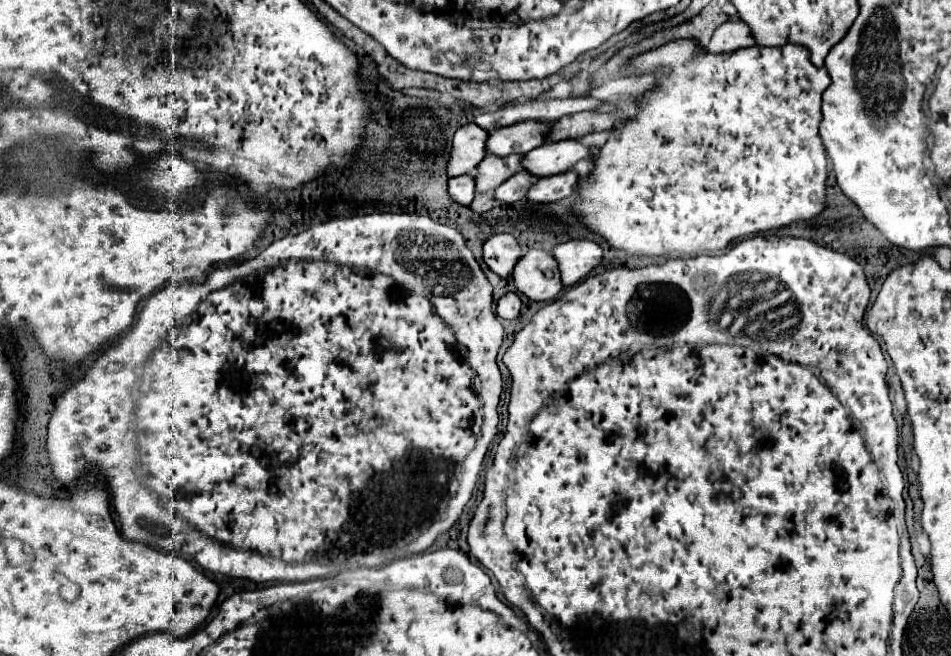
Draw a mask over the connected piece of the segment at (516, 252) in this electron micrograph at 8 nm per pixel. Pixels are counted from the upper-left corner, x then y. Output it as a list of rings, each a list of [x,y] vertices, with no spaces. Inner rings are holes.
[[[496,234],[496,236],[486,240],[484,262],[500,278],[508,278],[518,260],[520,260],[520,246],[518,246],[518,240],[514,236]]]

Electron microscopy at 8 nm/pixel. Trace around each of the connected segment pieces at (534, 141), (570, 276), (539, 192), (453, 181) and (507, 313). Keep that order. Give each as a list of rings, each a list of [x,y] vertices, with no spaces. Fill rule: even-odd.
[[[520,122],[502,130],[492,130],[486,140],[486,152],[500,158],[510,154],[524,156],[546,142],[542,130],[546,130],[544,122]]]
[[[570,240],[558,244],[552,256],[558,262],[562,284],[572,286],[582,280],[594,266],[600,264],[602,248],[592,240]]]
[[[562,172],[562,174],[548,176],[548,178],[538,178],[530,186],[526,200],[530,204],[546,204],[546,202],[556,202],[562,198],[568,198],[574,194],[576,182],[578,182],[576,172]]]
[[[468,174],[456,176],[448,180],[448,196],[462,206],[470,206],[472,198],[474,198],[474,180]]]
[[[510,292],[504,298],[500,298],[500,302],[498,302],[498,316],[504,318],[504,320],[516,320],[518,314],[520,314],[520,306],[522,306],[520,296]]]

